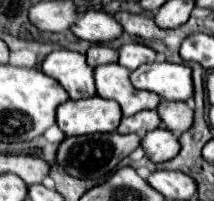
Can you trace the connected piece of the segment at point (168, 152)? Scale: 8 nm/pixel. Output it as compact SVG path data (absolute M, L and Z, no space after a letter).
M157 128L141 138L141 148L151 162L167 162L179 152L179 140L173 132Z

